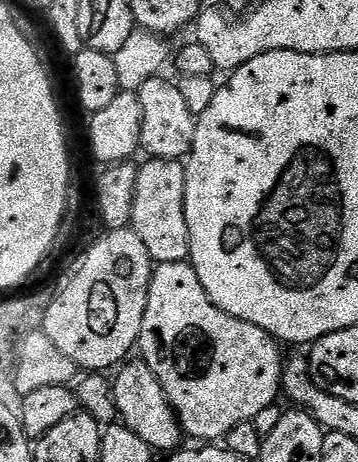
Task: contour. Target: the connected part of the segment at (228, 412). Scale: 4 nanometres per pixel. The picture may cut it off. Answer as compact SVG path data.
M167 262L154 267L147 294L147 310L137 339L140 359L153 371L163 386L169 405L177 411L182 433L194 436L197 442L221 442L235 426L248 424L267 406L278 403L282 395L282 345L267 330L251 326L215 306L199 282L193 265L188 262Z

